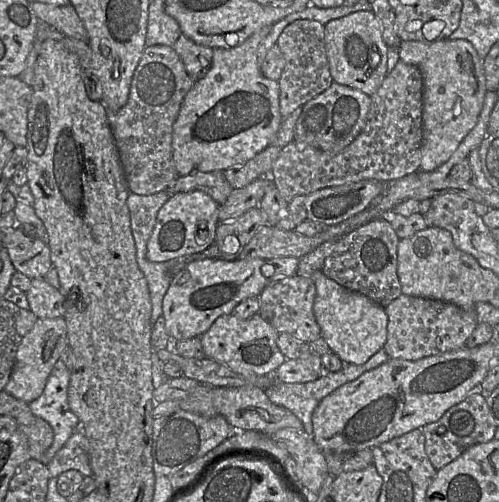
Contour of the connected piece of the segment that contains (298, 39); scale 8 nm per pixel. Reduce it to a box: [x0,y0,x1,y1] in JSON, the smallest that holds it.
[276,19,334,120]

